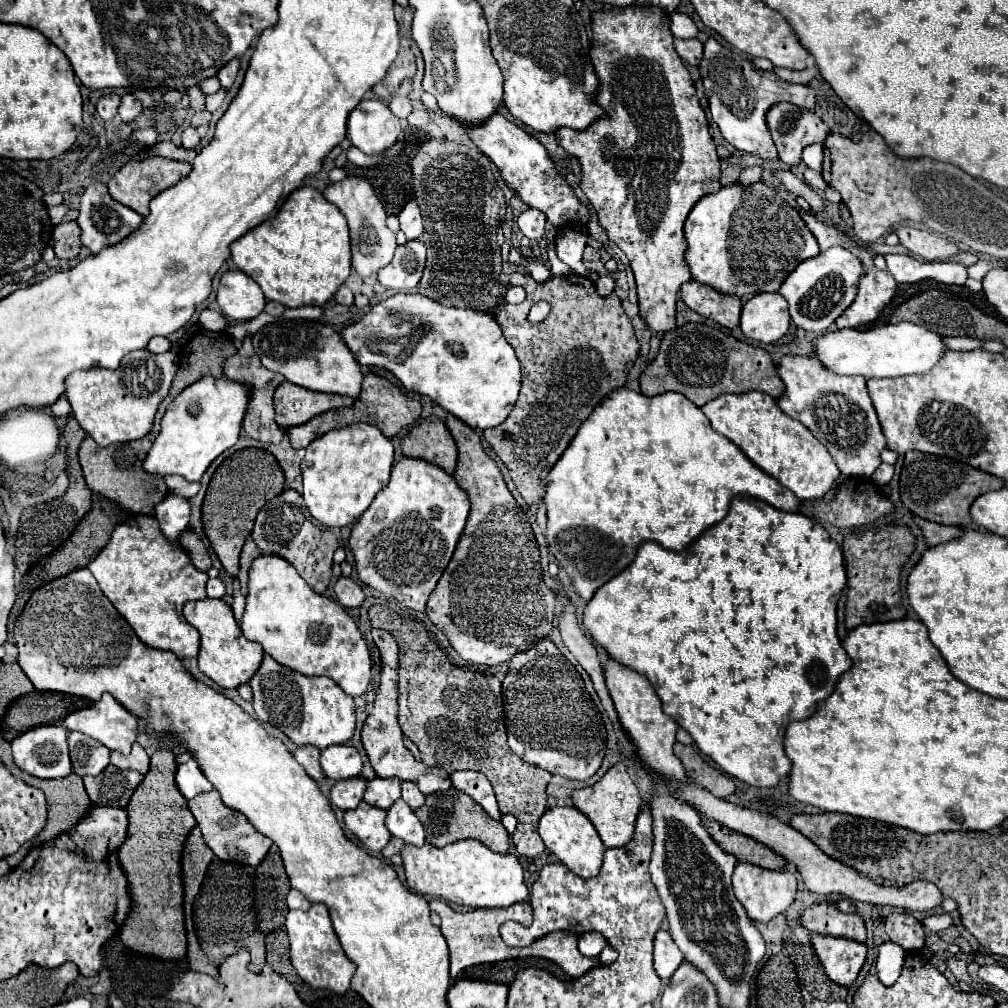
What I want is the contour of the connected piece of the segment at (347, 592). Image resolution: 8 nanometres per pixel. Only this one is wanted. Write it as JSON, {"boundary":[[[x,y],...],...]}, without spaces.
{"boundary":[[[339,577],[339,581],[335,583],[335,595],[337,595],[337,601],[347,609],[359,607],[365,599],[363,589],[349,577]]]}

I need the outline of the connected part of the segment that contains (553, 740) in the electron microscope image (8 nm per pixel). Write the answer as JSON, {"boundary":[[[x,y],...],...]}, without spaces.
{"boundary":[[[541,639],[531,649],[515,653],[509,661],[509,671],[501,683],[505,727],[509,737],[509,747],[525,763],[537,765],[553,775],[563,775],[577,781],[587,781],[597,773],[605,755],[605,729],[599,711],[593,705],[591,695],[585,689],[579,671],[561,655],[561,651],[551,643],[551,639]]]}

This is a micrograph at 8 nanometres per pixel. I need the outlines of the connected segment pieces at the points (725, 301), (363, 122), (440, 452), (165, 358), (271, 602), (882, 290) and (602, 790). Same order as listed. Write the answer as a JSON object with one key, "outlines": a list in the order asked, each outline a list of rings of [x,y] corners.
{"outlines":[[[[687,281],[681,287],[681,299],[691,311],[695,311],[727,329],[733,329],[739,325],[739,313],[741,313],[739,297],[719,295],[711,287],[695,285],[693,281]]],[[[363,99],[347,121],[347,139],[367,155],[377,155],[391,147],[399,133],[399,119],[381,99]]],[[[429,417],[415,425],[411,433],[403,439],[401,449],[405,457],[429,461],[447,473],[455,471],[457,445],[447,425],[437,417]]],[[[147,349],[125,355],[119,369],[89,369],[73,373],[65,385],[65,395],[81,429],[91,435],[101,447],[111,443],[127,443],[141,439],[153,429],[153,419],[159,403],[167,397],[171,381],[177,373],[175,353],[155,355]]],[[[257,557],[249,571],[249,591],[247,591],[247,605],[241,619],[243,637],[255,641],[263,647],[267,655],[271,655],[277,663],[285,665],[291,671],[299,671],[301,675],[325,675],[331,677],[347,695],[359,697],[367,691],[371,681],[371,657],[369,649],[357,629],[355,621],[345,613],[341,605],[335,601],[315,595],[313,589],[295,573],[293,565],[287,565],[281,557]]],[[[845,239],[843,247],[853,251],[863,263],[863,277],[859,279],[859,291],[853,305],[849,305],[841,317],[837,317],[837,327],[861,327],[877,319],[879,311],[891,301],[897,283],[889,271],[881,271],[873,265],[873,255],[865,247],[857,245],[853,239]]],[[[617,763],[613,765],[601,781],[597,781],[593,787],[587,789],[577,789],[577,793],[571,795],[573,805],[585,815],[589,817],[589,821],[595,825],[601,841],[605,847],[623,847],[625,843],[631,841],[633,837],[633,827],[635,827],[635,819],[641,811],[641,795],[635,787],[635,783],[631,781],[631,777],[627,775],[627,767],[625,763]]]]}

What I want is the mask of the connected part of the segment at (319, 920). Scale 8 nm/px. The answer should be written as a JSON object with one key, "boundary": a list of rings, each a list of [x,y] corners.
{"boundary":[[[323,903],[311,905],[307,911],[289,911],[285,921],[289,941],[291,941],[291,963],[299,977],[315,989],[331,989],[343,995],[349,989],[351,977],[355,973],[355,963],[347,959],[341,943],[333,931],[329,911]]]}

